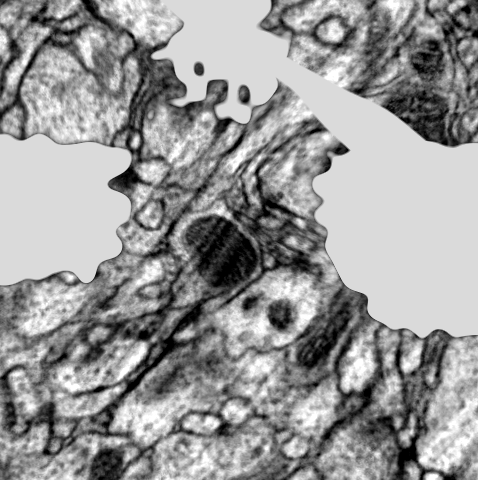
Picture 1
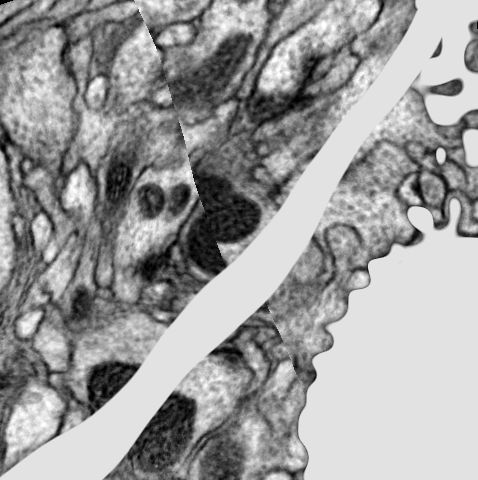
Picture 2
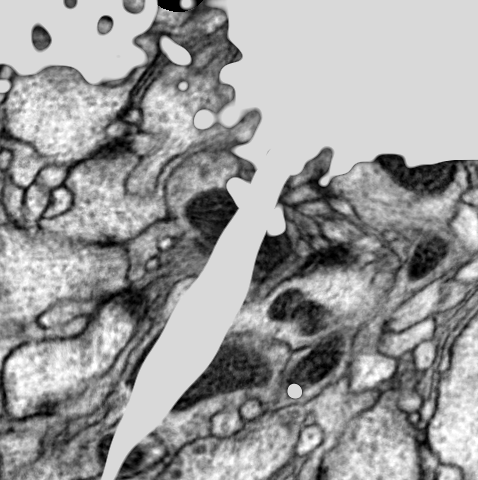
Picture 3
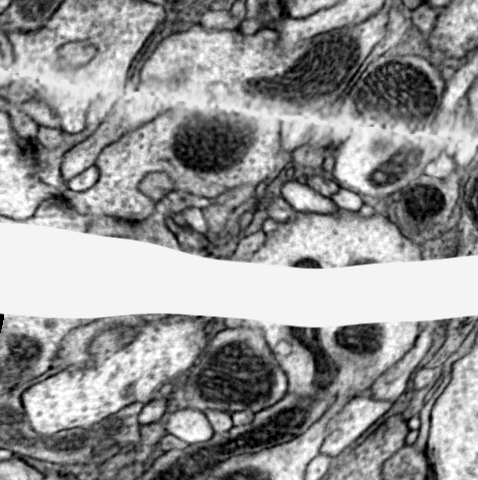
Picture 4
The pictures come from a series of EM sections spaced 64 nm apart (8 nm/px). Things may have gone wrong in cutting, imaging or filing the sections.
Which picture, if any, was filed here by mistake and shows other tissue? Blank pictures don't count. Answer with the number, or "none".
none

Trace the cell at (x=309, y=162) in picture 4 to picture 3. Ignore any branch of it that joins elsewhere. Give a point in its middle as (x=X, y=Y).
(x=317, y=208)

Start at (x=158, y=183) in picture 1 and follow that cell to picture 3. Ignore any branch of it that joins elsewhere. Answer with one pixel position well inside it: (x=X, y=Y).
(x=143, y=143)

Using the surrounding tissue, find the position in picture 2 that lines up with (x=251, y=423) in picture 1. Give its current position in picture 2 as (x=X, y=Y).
(x=144, y=90)

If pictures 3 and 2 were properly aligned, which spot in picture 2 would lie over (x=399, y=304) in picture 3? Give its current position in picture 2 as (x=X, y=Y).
(x=81, y=259)

